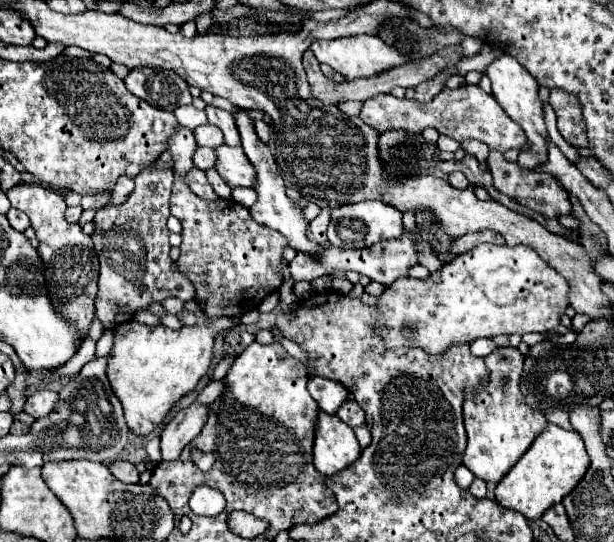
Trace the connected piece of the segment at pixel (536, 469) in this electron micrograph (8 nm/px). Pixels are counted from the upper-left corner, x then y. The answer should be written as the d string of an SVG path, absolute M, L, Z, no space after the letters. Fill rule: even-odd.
M548 423L546 431L538 435L538 439L528 447L520 461L496 485L496 501L506 509L522 513L526 519L536 519L550 505L562 501L562 497L568 495L574 485L586 475L588 467L590 457L578 431L562 429L554 423Z

